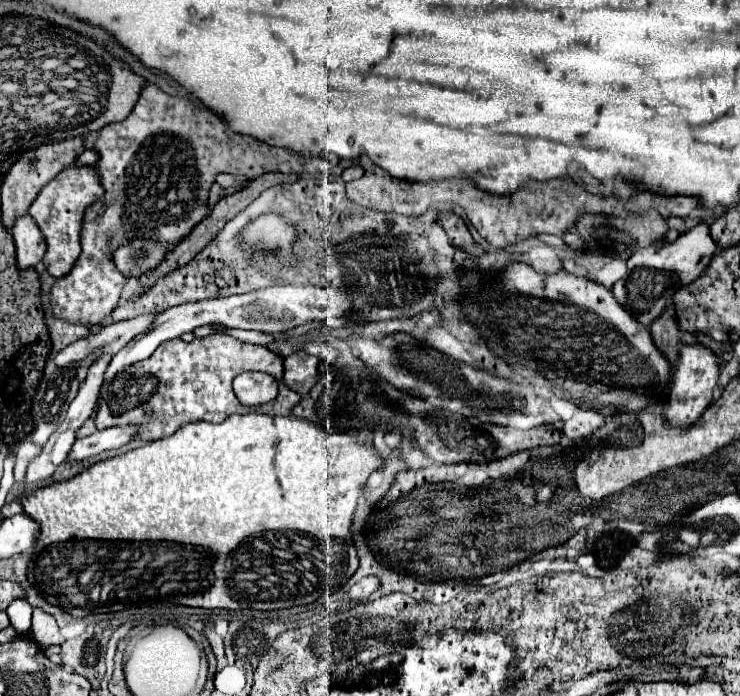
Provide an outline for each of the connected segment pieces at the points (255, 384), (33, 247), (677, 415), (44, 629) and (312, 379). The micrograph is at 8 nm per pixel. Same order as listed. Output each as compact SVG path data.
M246 371L234 378L233 390L245 406L254 403L270 403L279 393L279 382L269 375L258 371Z
M20 217L12 229L12 237L16 245L16 265L20 269L34 267L42 261L46 253L46 241L32 217Z
M702 345L682 347L678 367L674 373L674 381L672 381L672 389L668 395L668 405L662 413L664 423L674 429L690 429L700 419L704 409L712 403L712 391L716 387L718 377L720 377L720 367L718 367L716 355L710 349Z
M34 608L31 623L30 631L34 633L34 639L36 639L36 643L42 649L46 649L50 645L62 645L64 643L64 637L60 635L58 625L56 625L56 621L54 621L52 615Z
M298 351L284 359L282 383L294 389L298 395L302 397L308 395L308 391L316 383L316 375L318 375L318 357Z

